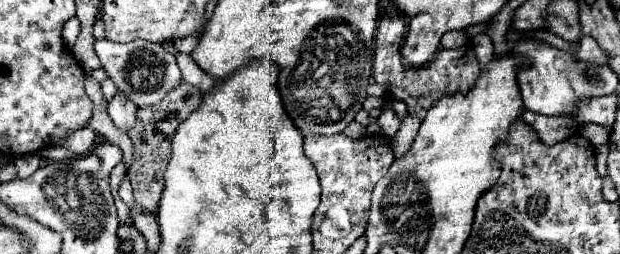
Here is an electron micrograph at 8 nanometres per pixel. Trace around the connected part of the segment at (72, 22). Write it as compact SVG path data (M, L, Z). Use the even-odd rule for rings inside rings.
M74 16L74 18L70 18L70 20L64 24L64 30L62 30L64 44L66 44L68 48L74 46L74 42L76 42L76 38L78 38L78 32L80 32L80 22L78 22L78 18Z

